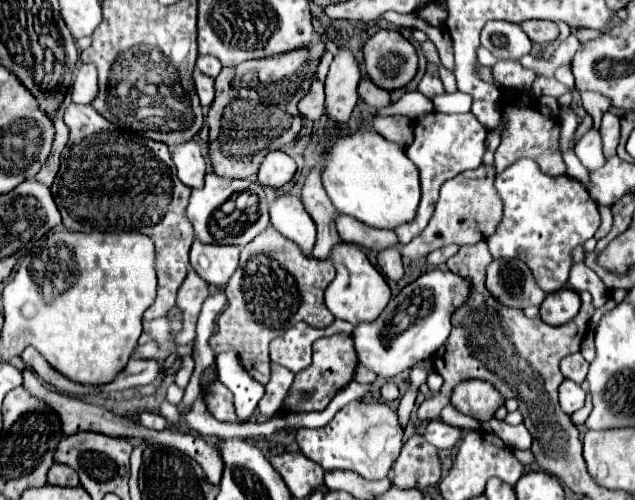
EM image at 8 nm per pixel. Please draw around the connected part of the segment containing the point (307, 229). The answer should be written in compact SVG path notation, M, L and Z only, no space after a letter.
M281 195L271 201L269 213L271 225L281 235L295 241L307 257L311 257L315 243L315 223L311 215L305 211L301 199L295 195Z

